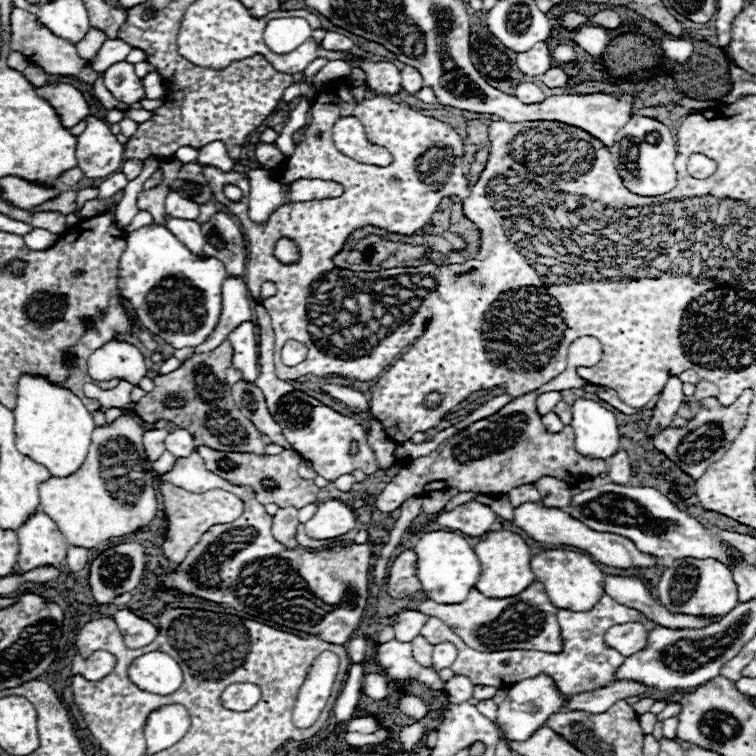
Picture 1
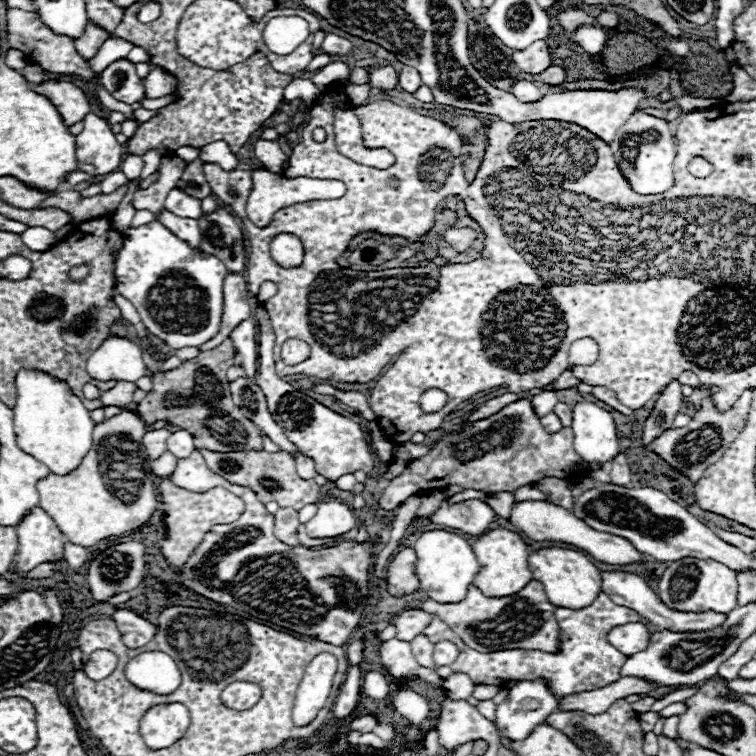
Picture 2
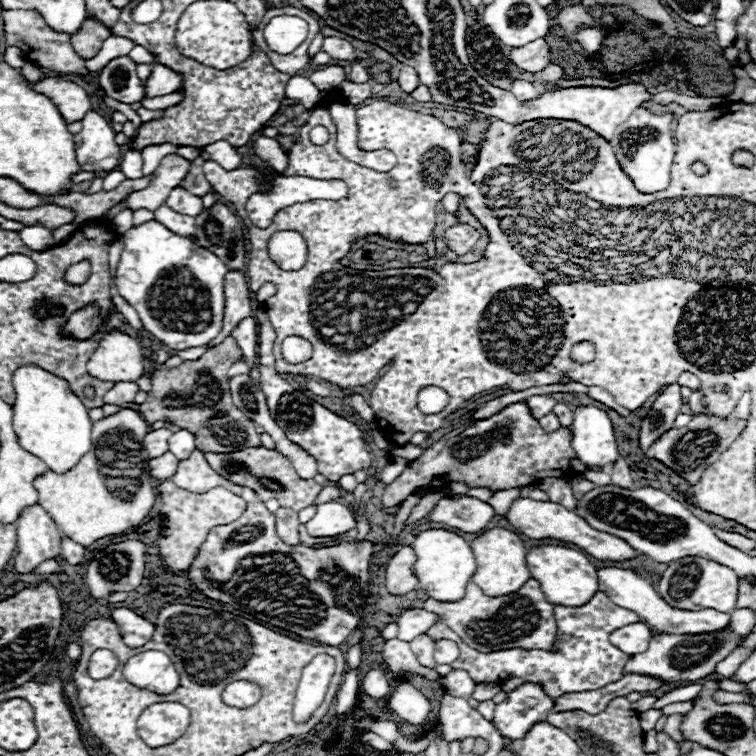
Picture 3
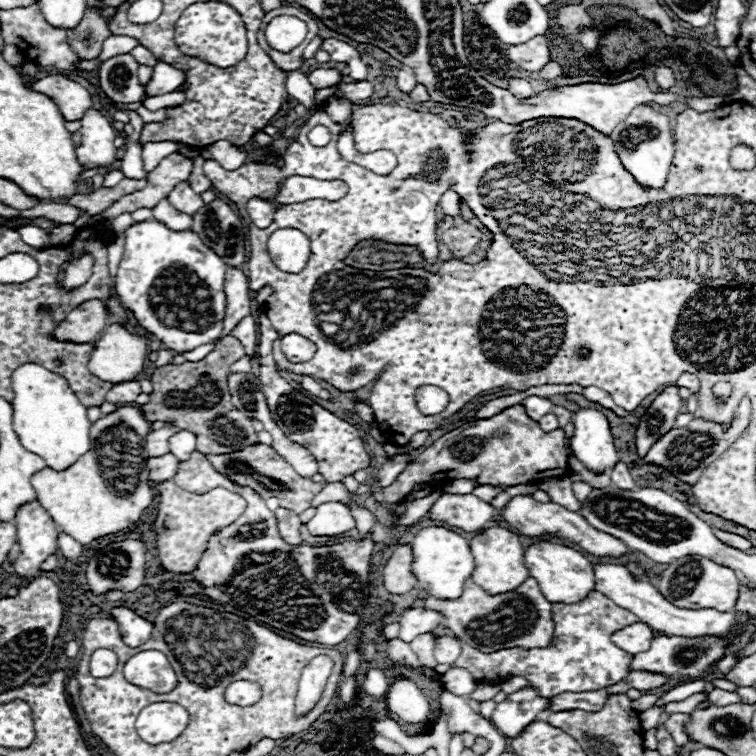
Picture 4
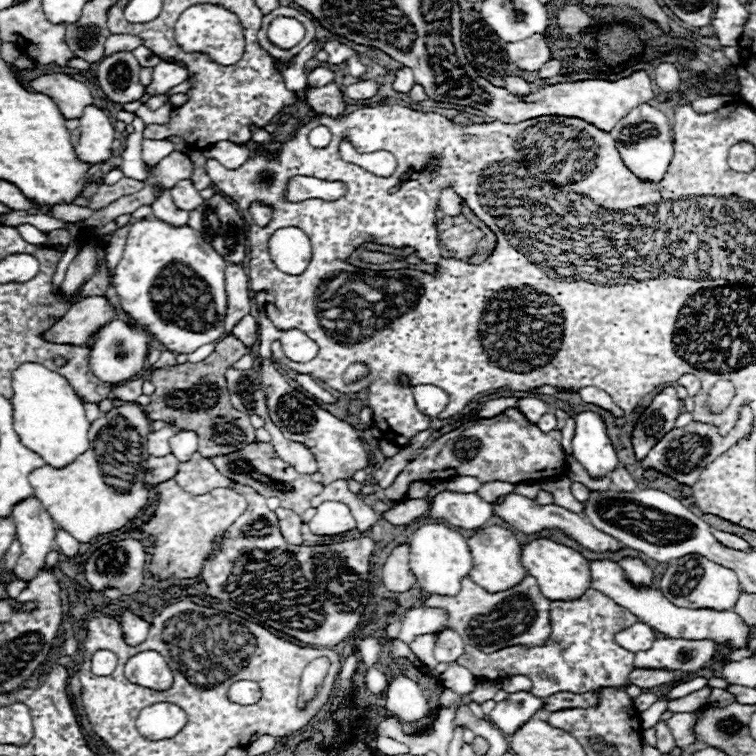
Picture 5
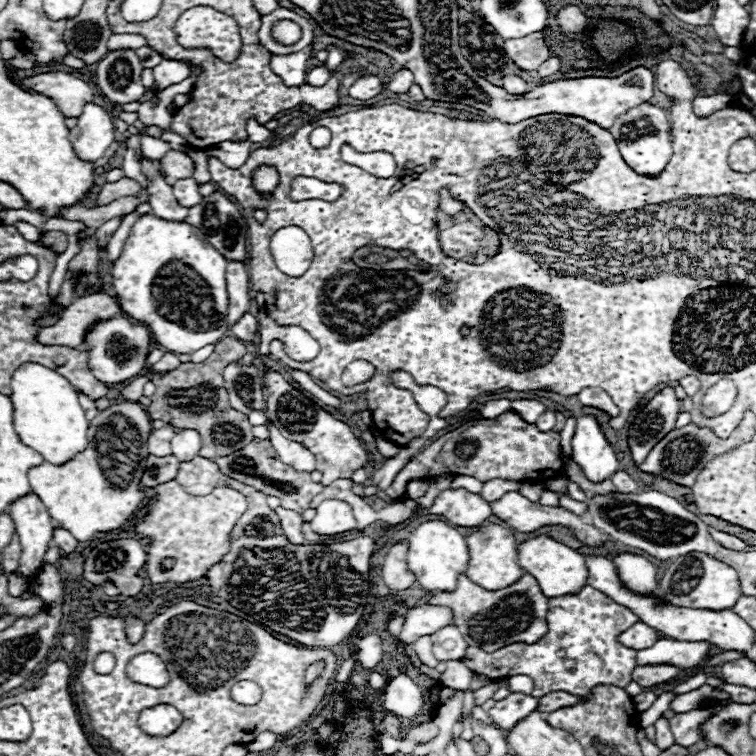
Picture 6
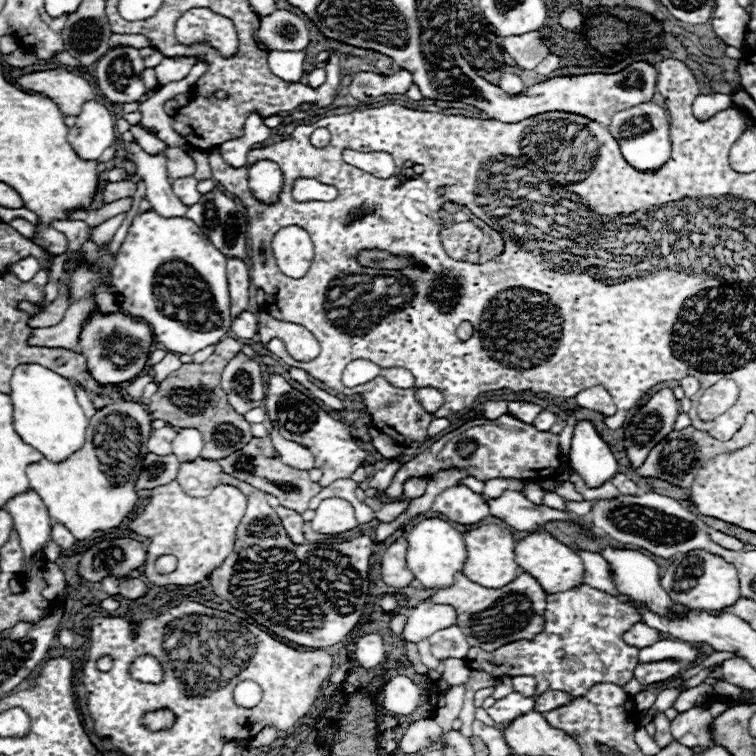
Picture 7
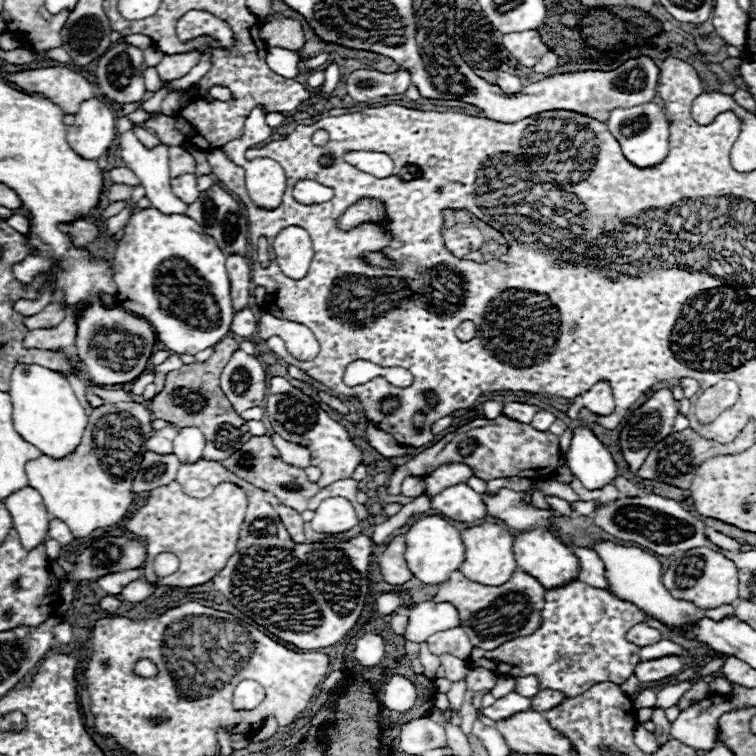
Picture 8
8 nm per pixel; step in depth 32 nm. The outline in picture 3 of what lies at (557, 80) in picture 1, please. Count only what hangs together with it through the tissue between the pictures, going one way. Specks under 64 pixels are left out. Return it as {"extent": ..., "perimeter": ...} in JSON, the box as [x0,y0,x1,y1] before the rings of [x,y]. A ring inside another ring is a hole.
{"extent":[540,64,564,82],"perimeter":[[[548,64],[542,72],[540,72],[540,78],[544,82],[556,82],[560,78],[564,78],[564,70],[558,66],[558,64]]]}

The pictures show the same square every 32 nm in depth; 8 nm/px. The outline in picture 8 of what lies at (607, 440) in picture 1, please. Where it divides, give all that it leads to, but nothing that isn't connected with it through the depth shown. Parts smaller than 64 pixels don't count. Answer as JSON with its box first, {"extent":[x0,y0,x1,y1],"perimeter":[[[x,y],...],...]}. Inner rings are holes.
{"extent":[566,426,616,490],"perimeter":[[[588,426],[574,430],[570,450],[566,452],[566,466],[588,490],[602,488],[616,478],[616,462],[612,454]]]}

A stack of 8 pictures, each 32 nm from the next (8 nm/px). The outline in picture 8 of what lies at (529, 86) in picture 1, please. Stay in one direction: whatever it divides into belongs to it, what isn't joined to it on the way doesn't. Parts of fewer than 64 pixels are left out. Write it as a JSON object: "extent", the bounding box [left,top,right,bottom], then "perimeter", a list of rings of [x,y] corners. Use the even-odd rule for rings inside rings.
{"extent":[496,72,522,94],"perimeter":[[[508,72],[498,74],[496,86],[500,86],[500,88],[502,88],[504,92],[508,92],[508,94],[516,94],[516,92],[522,90],[522,82],[520,82],[520,78],[514,76],[514,74],[508,74]]]}

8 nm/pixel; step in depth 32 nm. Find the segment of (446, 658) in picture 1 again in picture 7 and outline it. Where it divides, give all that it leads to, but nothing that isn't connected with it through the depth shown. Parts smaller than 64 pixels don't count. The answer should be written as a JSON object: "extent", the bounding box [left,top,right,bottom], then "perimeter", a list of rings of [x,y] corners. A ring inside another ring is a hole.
{"extent":[430,626,470,660],"perimeter":[[[450,626],[450,628],[444,628],[436,634],[432,634],[430,644],[432,644],[432,654],[438,660],[444,660],[444,658],[460,658],[462,660],[470,648],[466,642],[466,636],[460,632],[458,626]]]}

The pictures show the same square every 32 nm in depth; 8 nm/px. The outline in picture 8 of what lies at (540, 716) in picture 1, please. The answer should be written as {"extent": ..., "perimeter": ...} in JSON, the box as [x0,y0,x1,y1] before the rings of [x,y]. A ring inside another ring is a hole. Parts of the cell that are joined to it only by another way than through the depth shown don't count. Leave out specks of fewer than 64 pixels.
{"extent":[484,692,532,722],"perimeter":[[[510,692],[504,698],[498,698],[494,706],[484,708],[484,714],[498,722],[498,720],[508,720],[516,712],[526,712],[530,708],[532,708],[532,698],[524,698],[518,692]]]}

